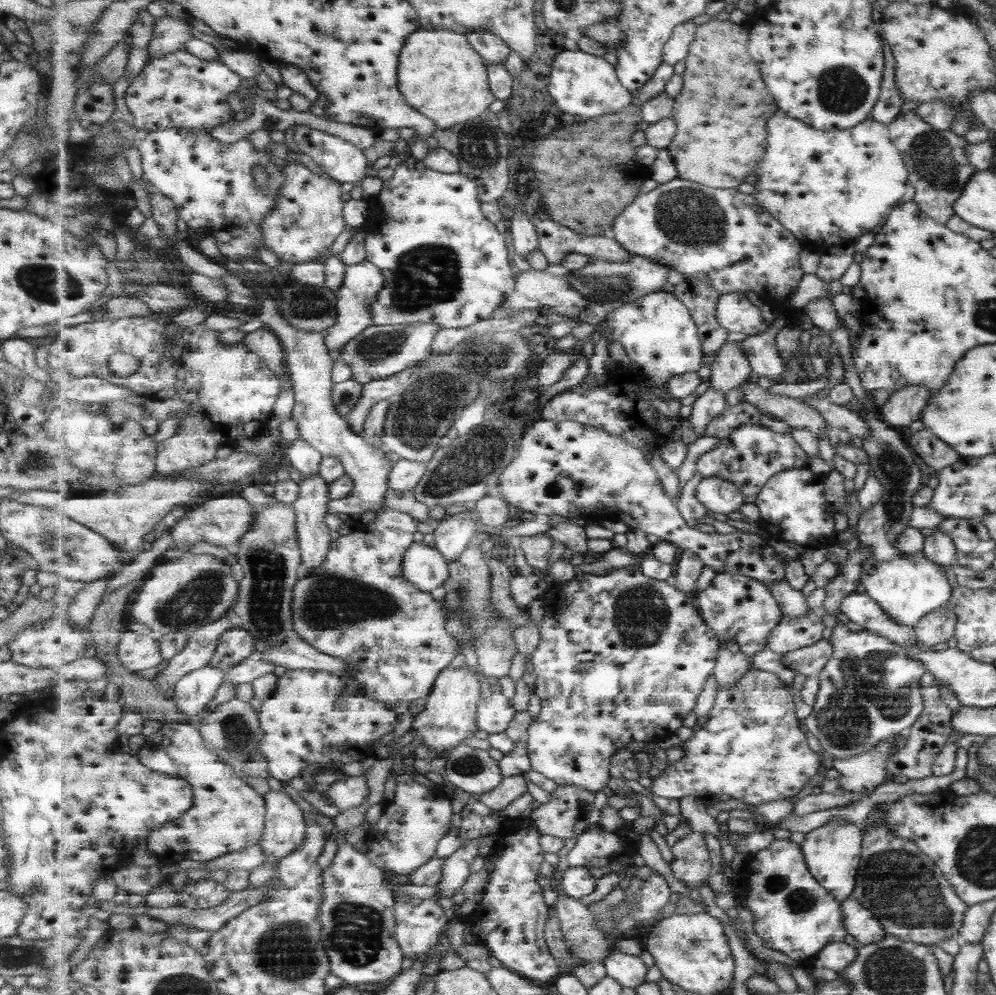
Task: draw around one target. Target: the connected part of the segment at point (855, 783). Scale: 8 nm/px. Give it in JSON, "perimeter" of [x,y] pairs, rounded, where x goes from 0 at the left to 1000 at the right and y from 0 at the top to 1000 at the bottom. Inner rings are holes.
{"perimeter":[[[898,741],[881,748],[873,756],[859,758],[852,762],[835,762],[831,769],[843,778],[843,792],[851,796],[876,796],[882,788],[890,784],[888,768],[898,757]]]}

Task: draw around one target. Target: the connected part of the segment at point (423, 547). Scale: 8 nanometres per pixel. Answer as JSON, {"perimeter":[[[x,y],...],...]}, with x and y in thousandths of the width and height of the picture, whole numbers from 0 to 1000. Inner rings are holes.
{"perimeter":[[[416,545],[405,563],[405,579],[424,595],[444,596],[453,575],[445,557],[437,549]]]}

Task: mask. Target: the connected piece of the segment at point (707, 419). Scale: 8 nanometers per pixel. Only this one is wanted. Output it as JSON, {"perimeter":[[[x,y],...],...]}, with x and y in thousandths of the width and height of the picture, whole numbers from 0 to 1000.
{"perimeter":[[[712,389],[696,405],[695,414],[690,421],[700,438],[708,436],[713,424],[732,408],[727,395],[729,394],[722,394],[719,390]]]}

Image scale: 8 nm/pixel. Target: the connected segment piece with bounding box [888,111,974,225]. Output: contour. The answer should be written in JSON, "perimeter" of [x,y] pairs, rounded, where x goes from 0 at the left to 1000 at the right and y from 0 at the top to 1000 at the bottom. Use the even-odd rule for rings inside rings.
{"perimeter":[[[917,112],[902,116],[892,125],[893,139],[913,170],[912,185],[918,189],[915,202],[921,206],[921,211],[939,224],[949,226],[958,217],[956,205],[978,171],[969,156],[972,145],[967,138],[959,140],[954,133],[937,130]]]}

